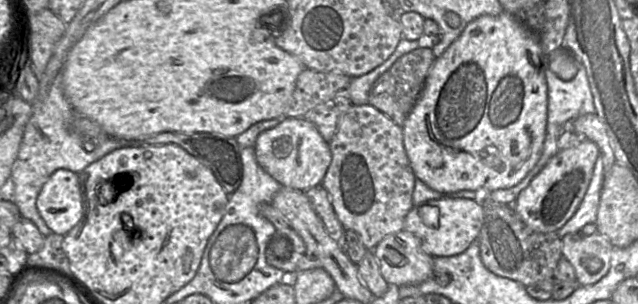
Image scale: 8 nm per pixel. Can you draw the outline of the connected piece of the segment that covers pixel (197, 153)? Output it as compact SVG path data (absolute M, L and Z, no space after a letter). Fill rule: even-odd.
M161 132L146 139L139 140L143 145L177 144L188 153L196 157L200 162L211 169L217 181L227 194L232 194L240 185L243 176L243 167L240 157L240 147L234 137L228 137L220 133L196 132Z

